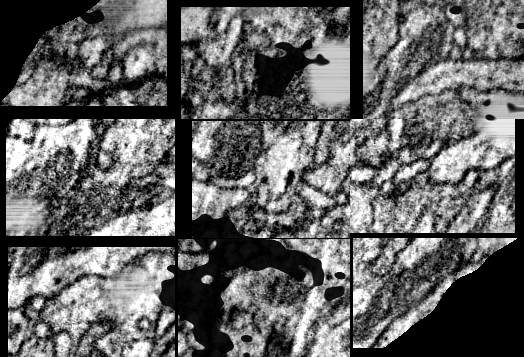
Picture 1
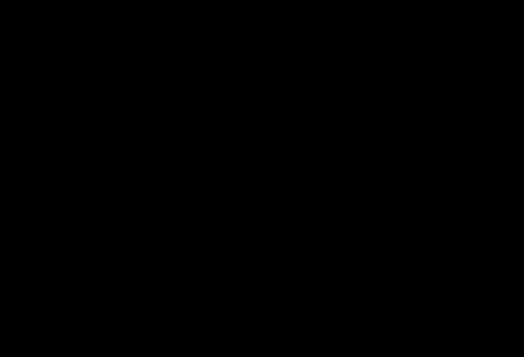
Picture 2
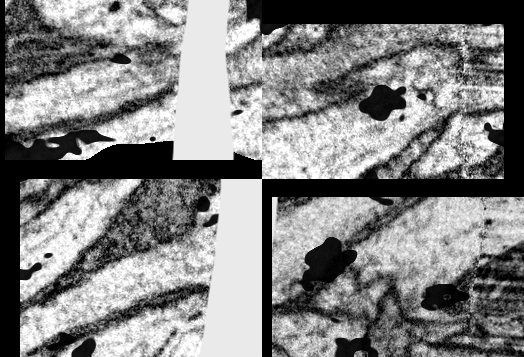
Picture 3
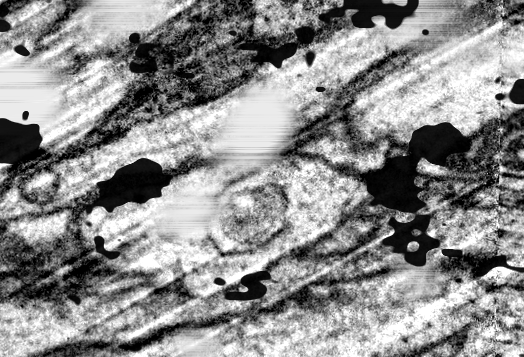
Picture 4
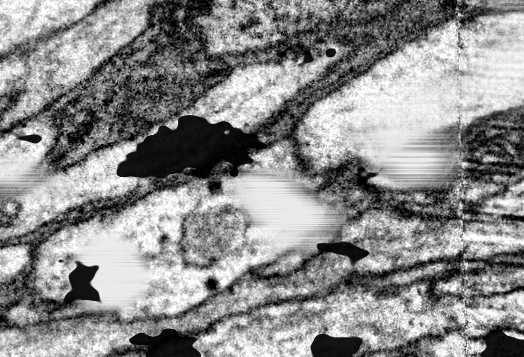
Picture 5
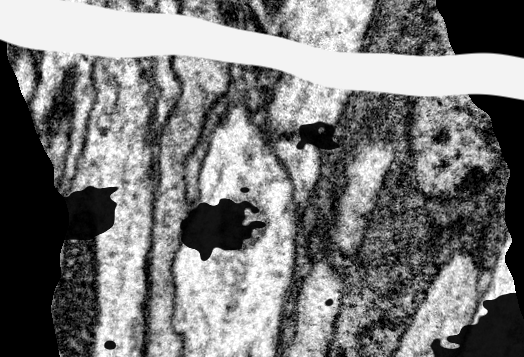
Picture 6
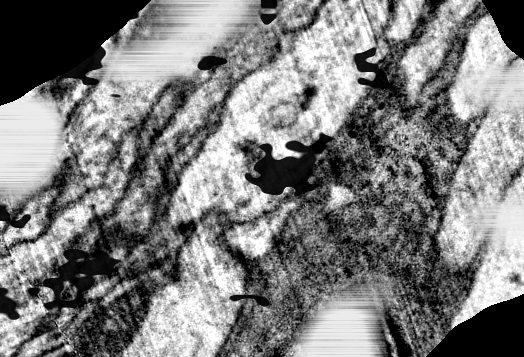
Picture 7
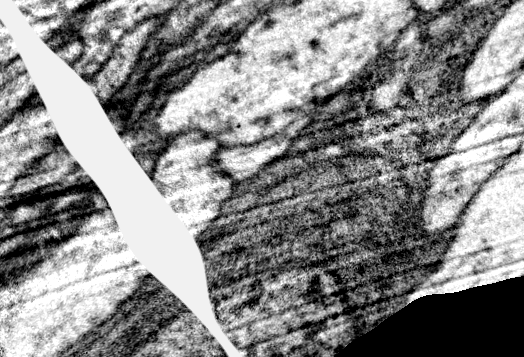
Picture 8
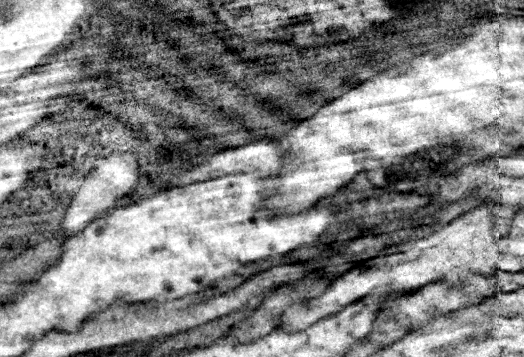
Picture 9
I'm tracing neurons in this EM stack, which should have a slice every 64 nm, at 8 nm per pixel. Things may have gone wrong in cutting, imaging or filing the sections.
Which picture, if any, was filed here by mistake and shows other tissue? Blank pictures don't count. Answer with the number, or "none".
1

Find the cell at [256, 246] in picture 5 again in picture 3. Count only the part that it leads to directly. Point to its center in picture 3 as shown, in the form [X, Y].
[97, 0]

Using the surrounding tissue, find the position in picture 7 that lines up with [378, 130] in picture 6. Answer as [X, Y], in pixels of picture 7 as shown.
[277, 322]

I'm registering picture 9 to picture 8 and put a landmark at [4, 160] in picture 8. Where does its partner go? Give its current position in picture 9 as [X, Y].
[452, 243]

